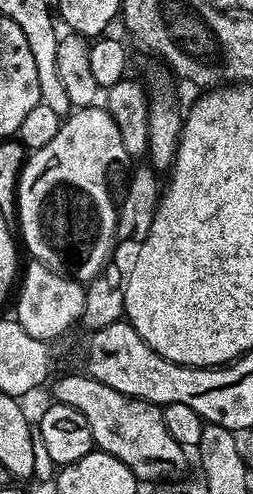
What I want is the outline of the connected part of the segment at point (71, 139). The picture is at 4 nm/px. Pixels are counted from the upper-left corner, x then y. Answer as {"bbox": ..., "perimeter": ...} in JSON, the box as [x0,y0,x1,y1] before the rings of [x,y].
{"bbox":[17,105,125,285],"perimeter":[[[101,105],[70,110],[55,138],[26,158],[17,180],[17,222],[20,242],[23,247],[25,242],[36,262],[82,285],[88,285],[104,269],[113,254],[119,210],[115,195],[113,199],[109,192],[109,166],[125,158],[123,137],[119,137],[111,113]]]}

